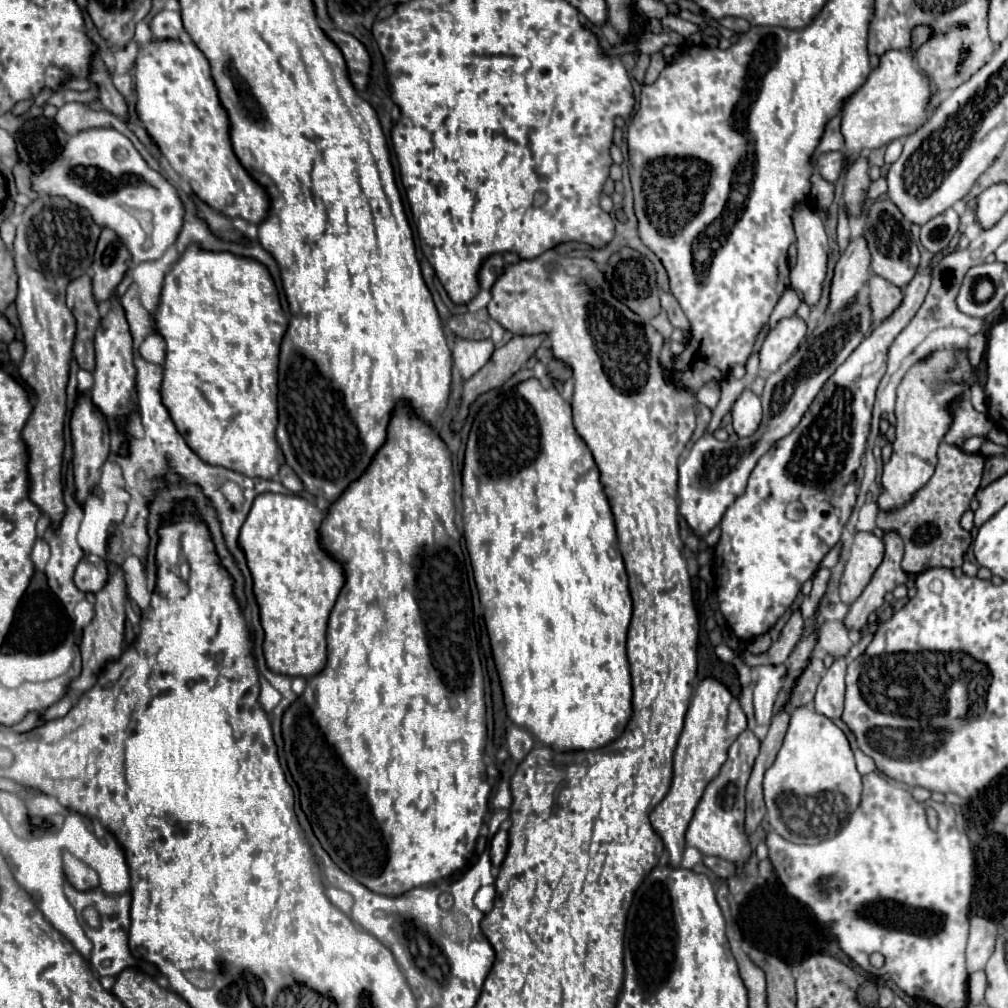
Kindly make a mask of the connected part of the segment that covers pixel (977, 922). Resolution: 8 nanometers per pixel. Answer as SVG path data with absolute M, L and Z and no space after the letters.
M971 916L971 930L969 930L969 942L967 942L967 972L975 972L983 968L993 954L995 940L997 940L997 924L981 918Z

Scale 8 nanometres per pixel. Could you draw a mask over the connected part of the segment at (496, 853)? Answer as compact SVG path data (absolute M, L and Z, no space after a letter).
M499 830L499 832L493 836L493 840L491 840L491 850L489 850L489 854L491 854L491 864L493 864L495 870L501 866L505 854L507 854L507 844L509 844L509 842L507 842L507 832L505 832L505 830Z

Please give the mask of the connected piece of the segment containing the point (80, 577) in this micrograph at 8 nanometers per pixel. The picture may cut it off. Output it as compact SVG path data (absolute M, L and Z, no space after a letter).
M85 554L83 560L77 564L75 570L75 586L83 592L93 592L97 594L105 582L109 578L109 570L107 570L107 562L99 556L93 554Z

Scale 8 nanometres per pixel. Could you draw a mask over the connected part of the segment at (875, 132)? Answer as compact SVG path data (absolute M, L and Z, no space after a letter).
M889 50L881 56L881 64L873 70L867 82L843 102L841 134L845 138L845 160L859 150L881 148L901 136L911 134L933 112L933 90L929 78L915 68L913 52Z

